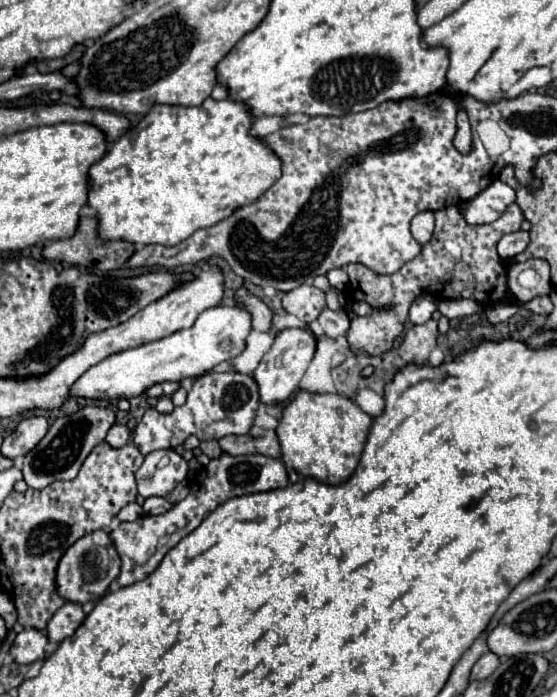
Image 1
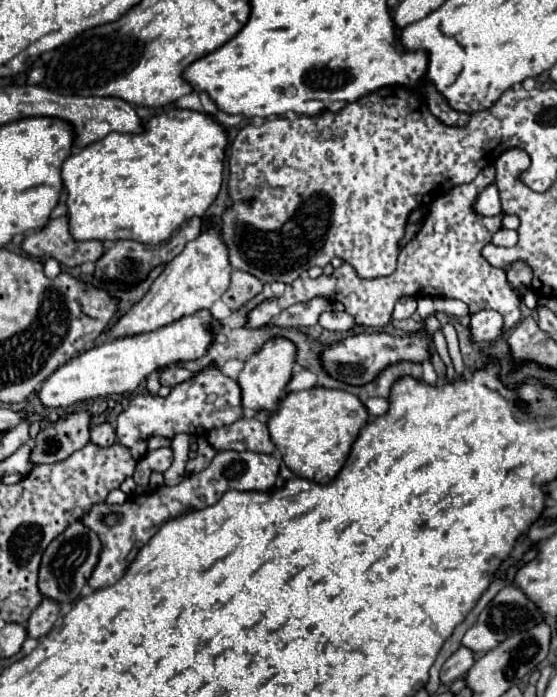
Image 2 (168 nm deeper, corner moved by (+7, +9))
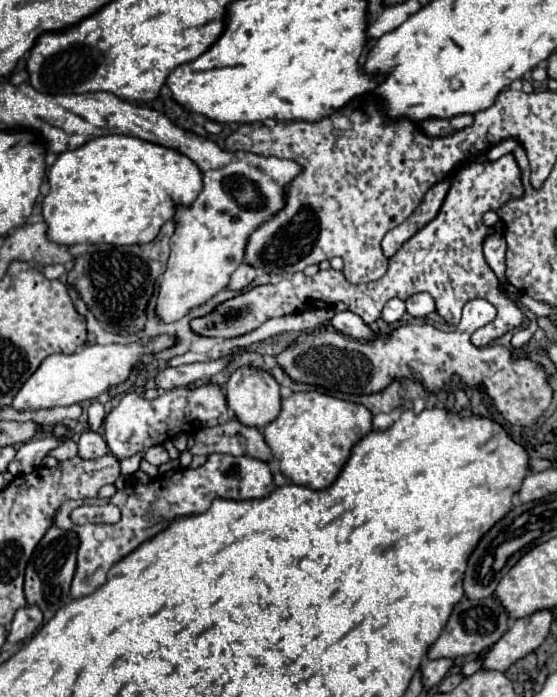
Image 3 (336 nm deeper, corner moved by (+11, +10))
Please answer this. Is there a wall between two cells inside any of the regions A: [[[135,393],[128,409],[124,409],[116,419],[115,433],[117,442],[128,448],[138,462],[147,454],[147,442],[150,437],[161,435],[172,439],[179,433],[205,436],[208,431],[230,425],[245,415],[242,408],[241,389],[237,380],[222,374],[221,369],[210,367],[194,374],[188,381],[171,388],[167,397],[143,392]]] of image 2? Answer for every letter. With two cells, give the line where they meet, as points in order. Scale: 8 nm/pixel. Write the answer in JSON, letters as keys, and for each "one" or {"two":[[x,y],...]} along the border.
{"A":"one"}

